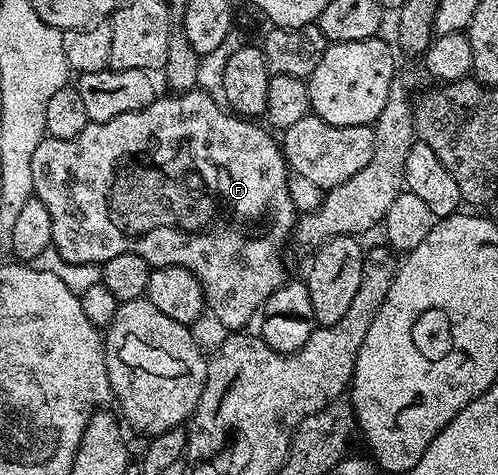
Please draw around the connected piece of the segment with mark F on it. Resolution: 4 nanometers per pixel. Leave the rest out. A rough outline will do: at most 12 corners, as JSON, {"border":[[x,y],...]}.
{"border":[[200,90],[31,158],[67,262],[191,270],[241,330],[287,283],[282,147]]}

